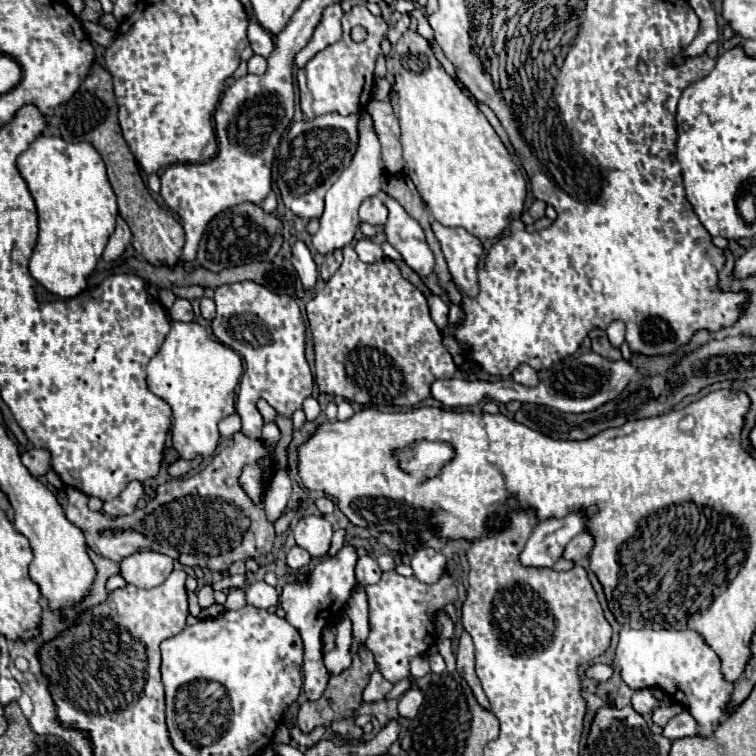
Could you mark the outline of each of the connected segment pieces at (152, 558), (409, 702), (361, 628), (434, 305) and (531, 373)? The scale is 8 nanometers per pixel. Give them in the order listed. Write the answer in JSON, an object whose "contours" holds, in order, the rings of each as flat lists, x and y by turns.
{"contours":[[[140,551,122,559,120,567,126,583,142,589,150,589,166,581,166,577,172,571,172,563,174,561,168,555,154,553,154,551]],[[410,689,406,691,400,699,398,699,398,715,406,717,406,719,414,719,420,705,422,705,422,693,418,689]],[[358,585,356,593,352,595,352,599,346,605,346,613,354,625,354,643,352,643,352,651,358,651,358,645,366,641,370,627,368,627,368,603,366,603,366,595,364,595,364,587]],[[428,295,428,305,434,323,442,333,448,333,448,303,440,295]],[[520,365,520,367,516,367,514,373,512,373,512,379,514,379,516,383,524,385,524,387,534,387,534,385,538,385,538,375,536,375,536,371,534,371,530,365]]]}

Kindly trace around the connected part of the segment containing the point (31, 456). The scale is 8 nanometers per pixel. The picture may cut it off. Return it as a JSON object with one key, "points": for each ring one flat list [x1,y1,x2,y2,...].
{"points":[[28,449,22,453,22,465,30,471,30,475,42,477,50,469,50,453,46,449]]}

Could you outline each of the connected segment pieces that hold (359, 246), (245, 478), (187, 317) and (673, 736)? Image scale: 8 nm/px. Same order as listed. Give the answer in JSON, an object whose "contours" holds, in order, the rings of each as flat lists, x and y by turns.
{"contours":[[[362,239,362,241,358,241,354,249,356,249,358,257,360,257,364,263,378,263,378,261,382,261,382,259,386,257,384,251,382,251,382,247,376,245,372,239]],[[262,463,246,465,242,469,242,475,240,475,240,485,242,485,242,489,248,493,248,497,254,503,260,503,260,499,264,495,264,487,266,487,266,481,264,481,264,465]],[[176,299,176,303,172,305,170,309,172,317,176,321,192,321,194,319,194,313,192,313,192,305,188,299]],[[682,711,666,723,666,727,662,729,662,735,670,741,692,737,692,735,696,735,696,721,692,719,692,715,688,711]]]}

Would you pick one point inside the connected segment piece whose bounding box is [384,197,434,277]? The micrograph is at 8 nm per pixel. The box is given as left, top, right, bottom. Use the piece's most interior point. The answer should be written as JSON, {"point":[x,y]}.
{"point":[404,234]}

